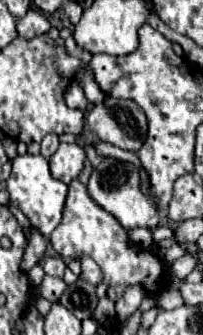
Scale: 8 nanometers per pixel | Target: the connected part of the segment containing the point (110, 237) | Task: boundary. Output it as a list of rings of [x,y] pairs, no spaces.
[[[73,180],[69,184],[63,220],[51,234],[53,248],[63,260],[81,260],[83,256],[89,256],[99,264],[103,272],[103,282],[109,286],[107,296],[113,302],[117,302],[129,286],[141,286],[147,294],[159,296],[161,290],[171,282],[169,272],[163,268],[163,262],[147,248],[131,244],[127,230],[117,222],[117,218],[113,218],[109,212],[101,210],[101,206],[93,202],[87,186],[83,186],[79,180]]]

